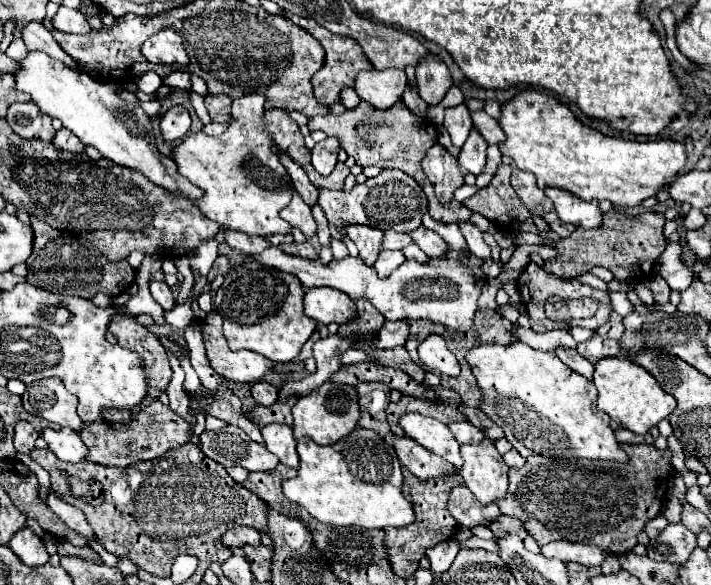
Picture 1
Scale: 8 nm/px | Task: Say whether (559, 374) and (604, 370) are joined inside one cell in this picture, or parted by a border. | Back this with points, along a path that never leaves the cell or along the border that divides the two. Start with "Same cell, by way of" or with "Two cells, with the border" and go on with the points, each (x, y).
Two cells, with the border (592, 381), (597, 391), (597, 408), (599, 408), (599, 410), (602, 410), (603, 412), (606, 412), (610, 416), (610, 421)

